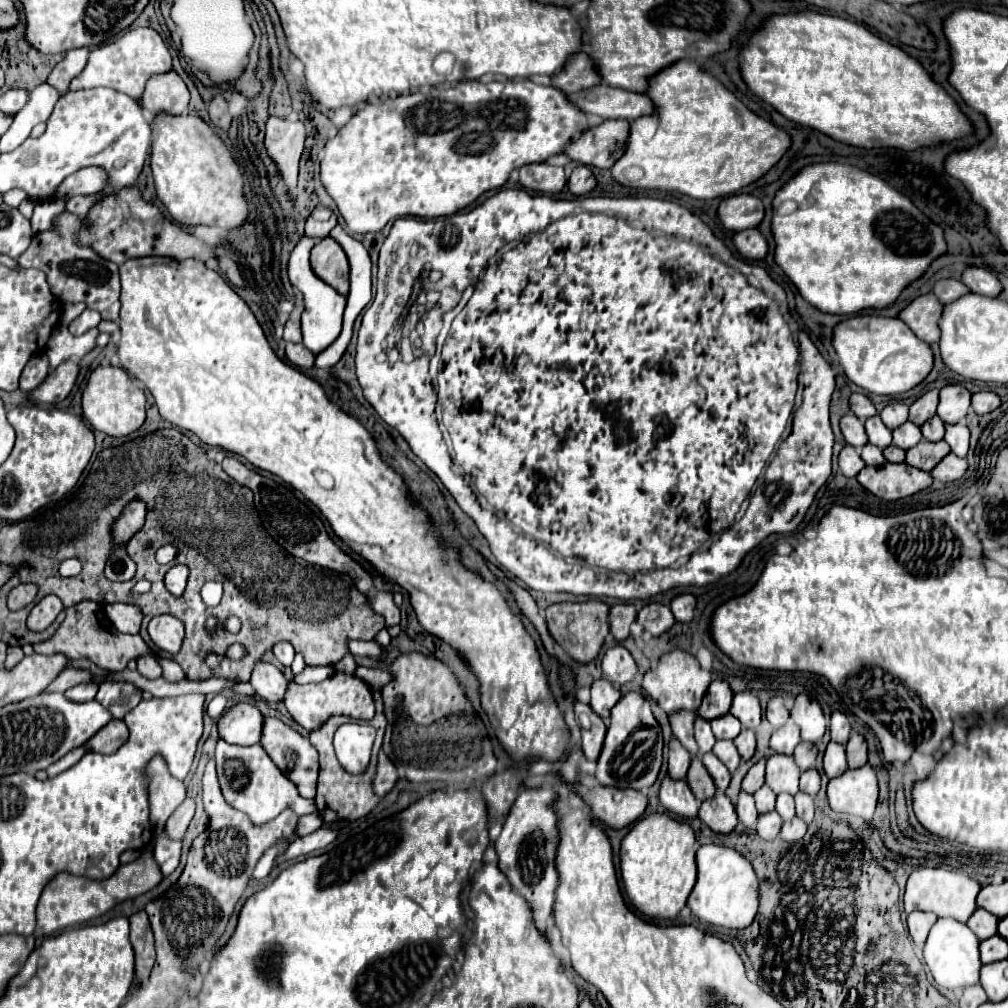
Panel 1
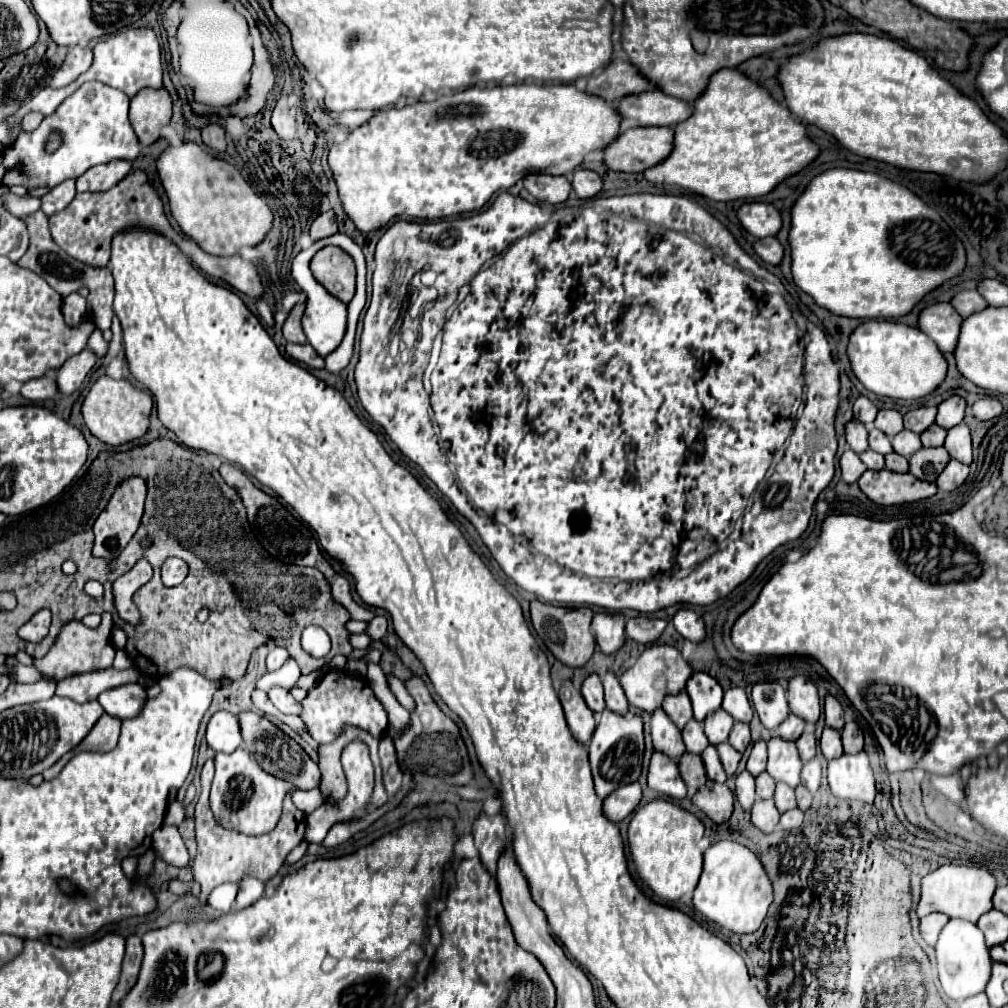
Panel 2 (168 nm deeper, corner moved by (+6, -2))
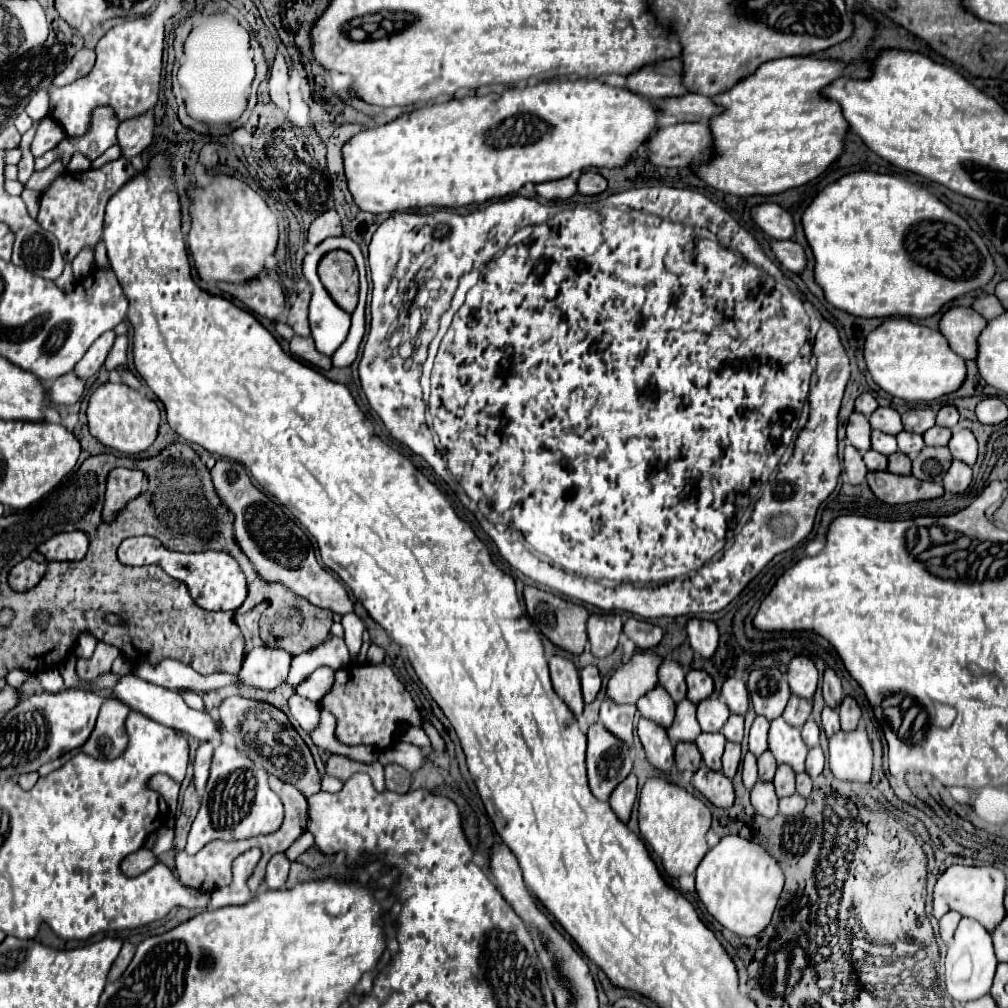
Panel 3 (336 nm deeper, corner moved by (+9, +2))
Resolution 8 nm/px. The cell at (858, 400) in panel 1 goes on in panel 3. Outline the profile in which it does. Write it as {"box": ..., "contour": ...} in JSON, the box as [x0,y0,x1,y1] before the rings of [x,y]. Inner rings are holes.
{"box":[855,392,877,416],"contour":[[[863,392],[857,400],[855,400],[855,410],[865,414],[865,416],[871,416],[875,410],[877,410],[877,400],[869,394],[869,392]]]}

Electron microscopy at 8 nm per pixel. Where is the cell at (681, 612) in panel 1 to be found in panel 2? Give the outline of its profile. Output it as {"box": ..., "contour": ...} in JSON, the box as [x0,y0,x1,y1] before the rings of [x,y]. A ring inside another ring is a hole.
{"box":[674,610,706,644],"contour":[[[678,610],[674,616],[674,626],[690,642],[698,644],[706,638],[706,624],[694,610]]]}

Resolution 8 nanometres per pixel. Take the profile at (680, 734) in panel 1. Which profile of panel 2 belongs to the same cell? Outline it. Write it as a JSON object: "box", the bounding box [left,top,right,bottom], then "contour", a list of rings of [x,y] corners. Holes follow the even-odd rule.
{"box":[662,690,692,728],"contour":[[[682,690],[682,694],[670,694],[664,698],[662,708],[668,712],[668,716],[676,722],[678,728],[684,728],[684,724],[692,718],[692,706],[688,694]]]}

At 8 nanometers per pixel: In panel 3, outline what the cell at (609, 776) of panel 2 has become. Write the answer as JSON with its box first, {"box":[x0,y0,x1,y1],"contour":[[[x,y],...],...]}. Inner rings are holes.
{"box":[587,722,633,802],"contour":[[[599,722],[591,724],[587,740],[589,788],[597,800],[607,802],[615,786],[633,770],[631,748]]]}

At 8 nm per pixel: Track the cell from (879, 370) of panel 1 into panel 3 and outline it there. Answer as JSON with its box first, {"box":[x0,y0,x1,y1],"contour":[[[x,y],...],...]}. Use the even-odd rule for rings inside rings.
{"box":[863,318,965,402],"contour":[[[909,318],[883,320],[865,338],[863,358],[873,382],[895,398],[909,402],[931,402],[943,394],[955,392],[965,380],[965,362],[959,358],[941,336],[939,330],[931,330]]]}

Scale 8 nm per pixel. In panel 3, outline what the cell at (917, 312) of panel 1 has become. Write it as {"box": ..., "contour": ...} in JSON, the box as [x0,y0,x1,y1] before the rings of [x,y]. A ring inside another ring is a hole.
{"box":[939,306,987,360],"contour":[[[951,306],[939,320],[939,332],[949,340],[949,346],[967,360],[975,358],[975,338],[987,324],[981,314],[965,306]]]}

